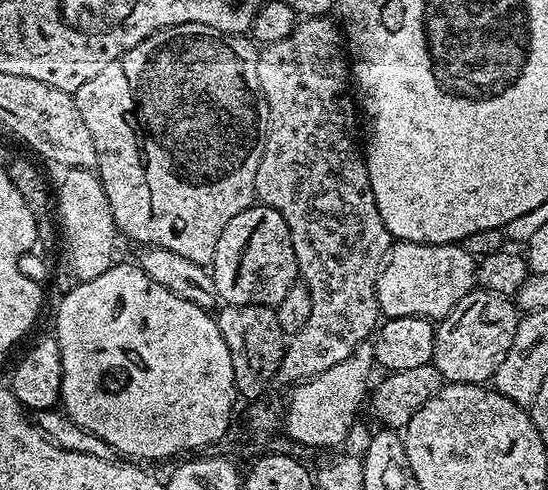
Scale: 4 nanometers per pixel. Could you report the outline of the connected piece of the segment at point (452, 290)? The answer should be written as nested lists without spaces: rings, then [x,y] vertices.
[[[396,241],[387,260],[379,272],[379,279],[375,285],[375,295],[379,305],[379,313],[384,319],[400,318],[401,316],[417,316],[438,320],[443,318],[471,290],[476,289],[475,268],[476,255],[471,255],[463,244],[448,244],[446,246],[430,246],[427,242]]]

